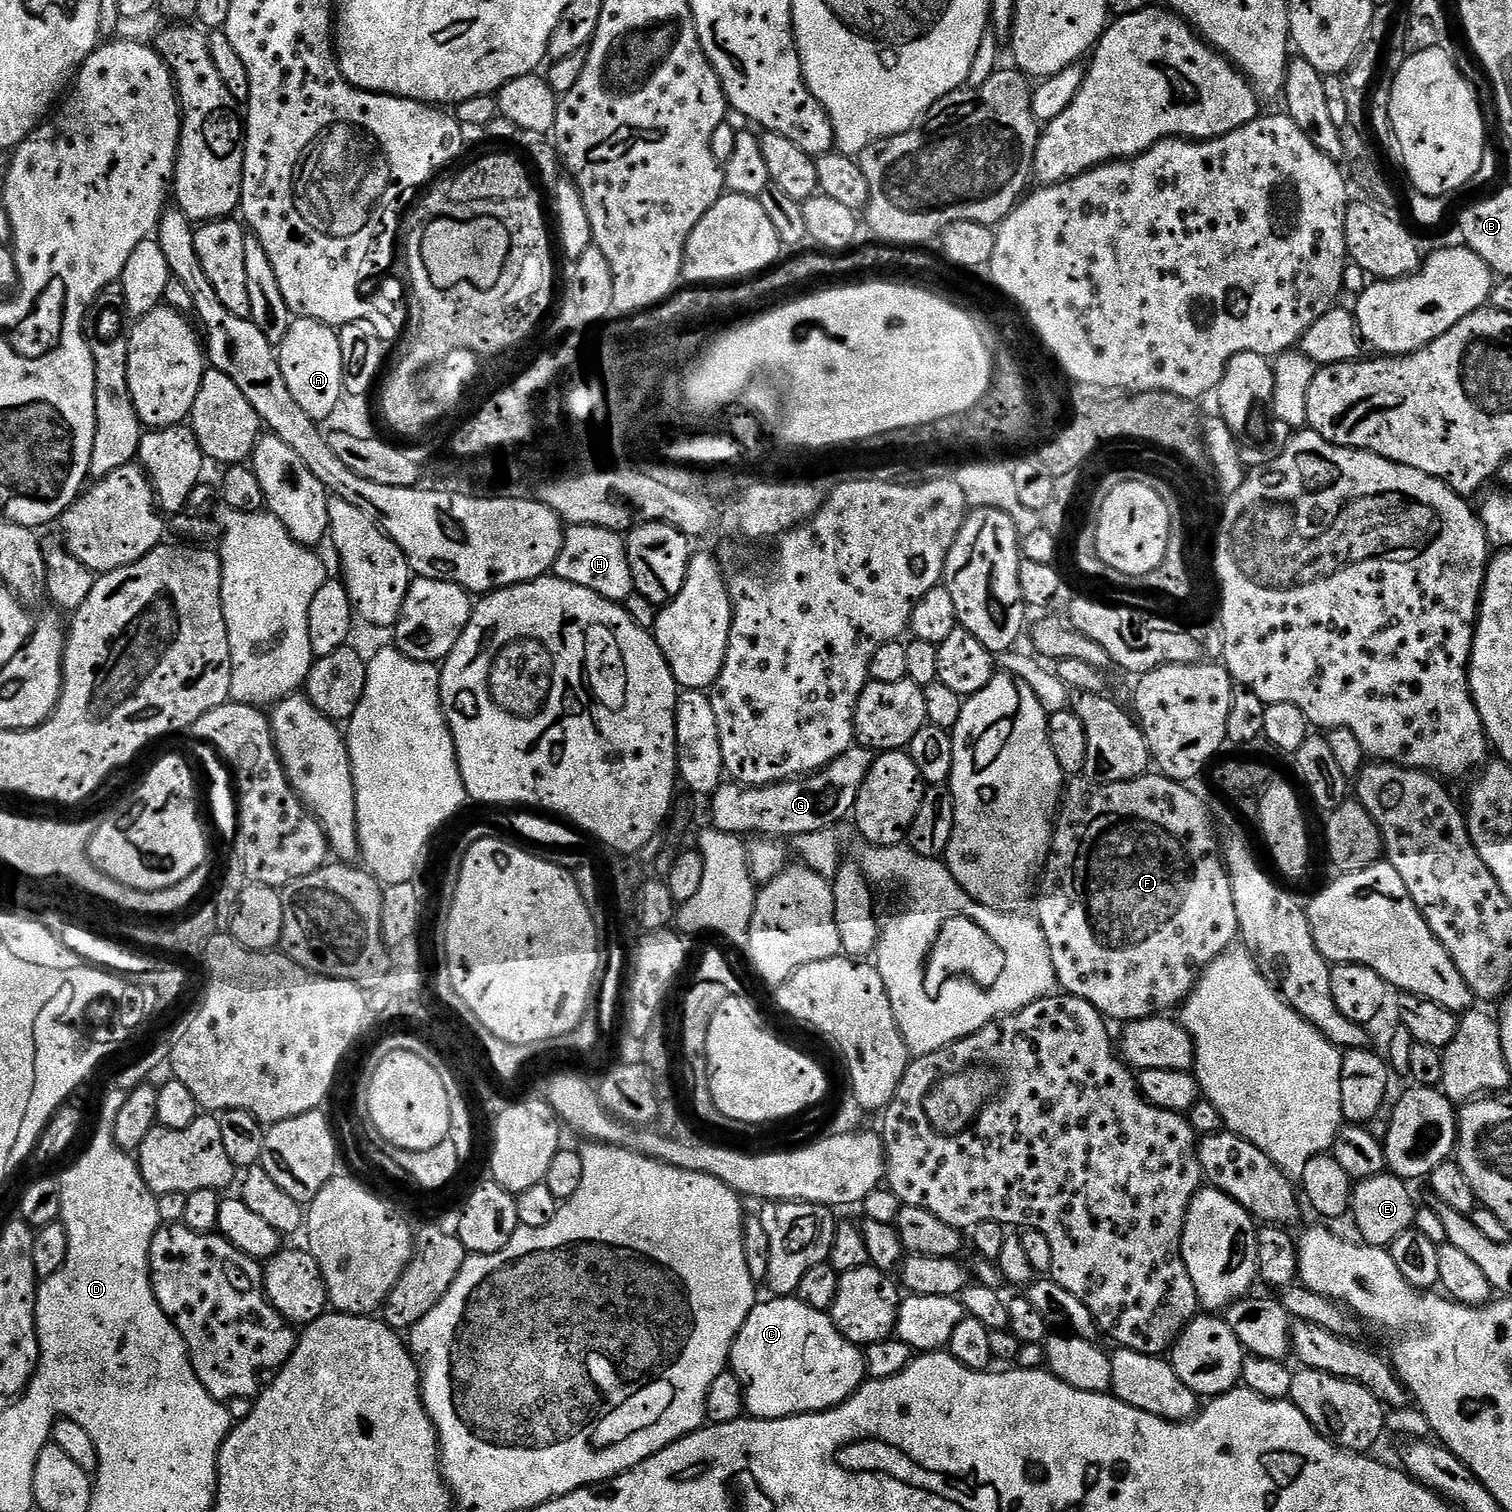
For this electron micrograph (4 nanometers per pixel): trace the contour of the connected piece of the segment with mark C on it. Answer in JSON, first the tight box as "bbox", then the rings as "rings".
{"bbox":[730,1295,866,1420],"rings":[[[795,1295],[753,1306],[732,1343],[730,1370],[742,1382],[744,1406],[754,1420],[827,1412],[849,1400],[866,1380],[863,1351],[836,1329],[828,1312],[806,1306]]]}

